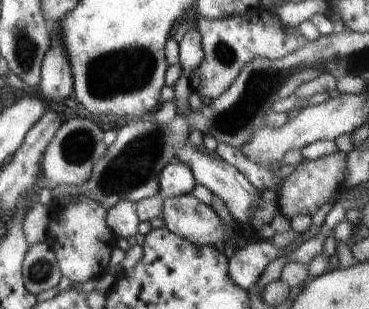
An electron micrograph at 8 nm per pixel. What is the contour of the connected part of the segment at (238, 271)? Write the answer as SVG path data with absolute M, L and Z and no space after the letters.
M258 239L235 253L228 259L228 272L241 289L251 291L264 269L277 257L287 255L284 248L276 248L271 241Z

